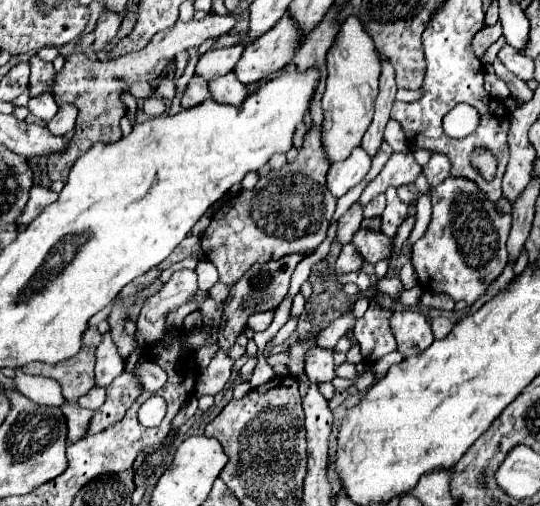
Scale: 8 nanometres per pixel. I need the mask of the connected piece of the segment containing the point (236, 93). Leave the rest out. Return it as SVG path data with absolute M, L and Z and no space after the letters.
M228 73L216 81L210 81L208 87L210 87L212 99L226 105L242 105L242 101L248 95L246 87L236 79L234 73Z

